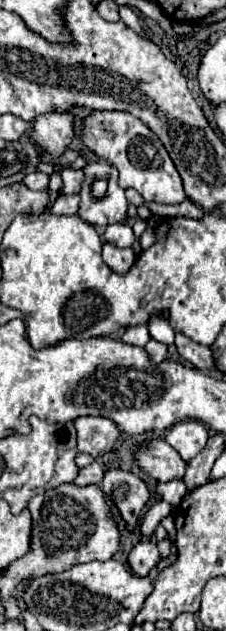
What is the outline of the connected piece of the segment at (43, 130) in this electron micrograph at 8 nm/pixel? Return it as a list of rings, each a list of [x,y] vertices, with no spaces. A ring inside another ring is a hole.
[[[43,114],[33,120],[33,140],[47,148],[53,156],[59,156],[71,142],[73,138],[73,128],[71,128],[73,118],[69,114]]]

